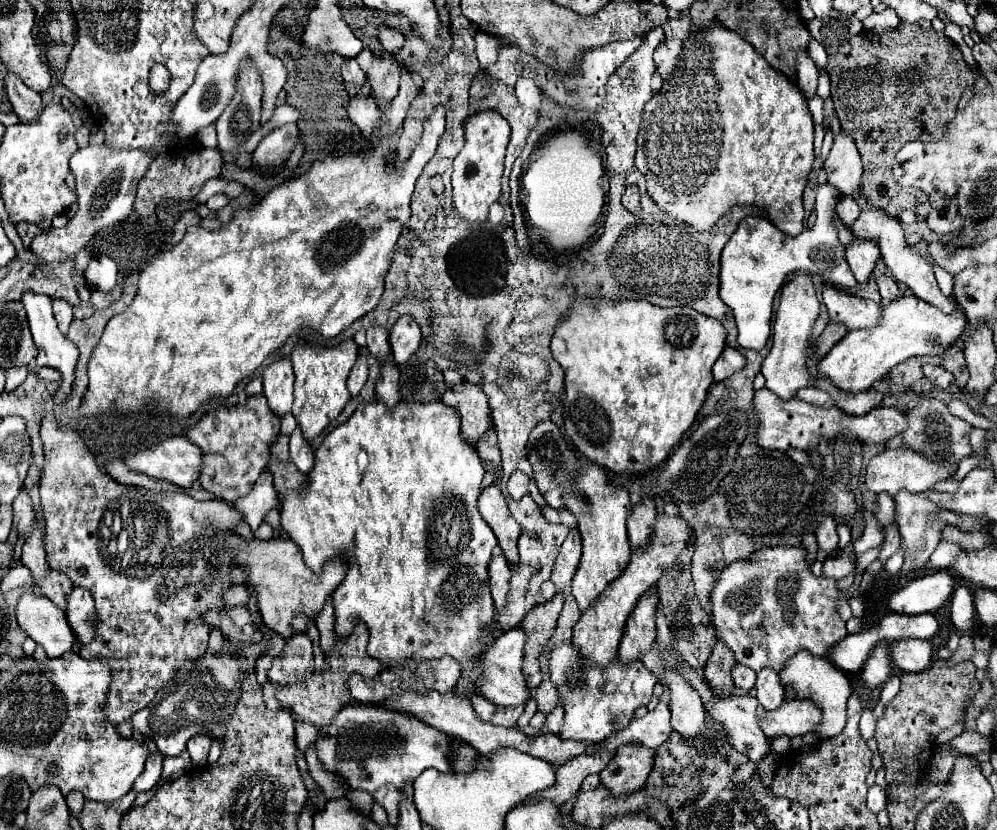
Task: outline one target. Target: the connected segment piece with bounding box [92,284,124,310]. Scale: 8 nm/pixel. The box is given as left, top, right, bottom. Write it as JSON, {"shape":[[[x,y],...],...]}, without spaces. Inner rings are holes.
{"shape":[[[118,284],[116,288],[112,288],[110,292],[102,292],[102,290],[92,290],[92,304],[94,304],[94,310],[102,310],[104,306],[120,300],[124,288],[122,284]]]}

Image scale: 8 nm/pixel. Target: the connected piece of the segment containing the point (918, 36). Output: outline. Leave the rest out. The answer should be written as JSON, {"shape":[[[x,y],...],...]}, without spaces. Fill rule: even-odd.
{"shape":[[[900,24],[898,28],[894,30],[888,30],[888,32],[862,32],[854,38],[850,38],[850,54],[830,54],[828,56],[828,66],[826,66],[826,72],[830,76],[830,84],[832,84],[832,100],[834,100],[834,108],[836,108],[836,114],[838,114],[838,120],[842,124],[842,130],[846,134],[850,134],[854,140],[856,140],[856,146],[862,154],[862,164],[864,164],[864,174],[862,174],[862,184],[860,184],[860,196],[874,208],[880,208],[884,210],[888,216],[900,216],[904,210],[914,210],[920,218],[926,218],[928,212],[930,212],[930,202],[928,202],[928,196],[922,192],[922,190],[910,190],[910,188],[902,188],[894,176],[892,176],[892,164],[894,164],[894,156],[896,152],[910,140],[922,140],[922,142],[936,142],[942,138],[942,132],[948,124],[950,118],[956,116],[956,106],[960,102],[960,96],[964,92],[966,86],[972,86],[974,82],[974,72],[966,66],[964,58],[962,58],[962,52],[958,48],[958,44],[954,44],[944,32],[936,32],[934,28],[922,28],[918,24]]]}

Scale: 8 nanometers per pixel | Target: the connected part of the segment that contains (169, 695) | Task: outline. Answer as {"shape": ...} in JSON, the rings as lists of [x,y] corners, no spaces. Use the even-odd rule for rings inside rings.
{"shape":[[[264,638],[260,644],[244,644],[244,642],[228,642],[224,640],[222,652],[212,654],[206,652],[196,660],[188,660],[182,664],[182,668],[174,674],[172,680],[166,682],[162,692],[156,694],[156,698],[142,710],[138,710],[132,716],[132,728],[138,730],[144,738],[154,740],[158,750],[164,756],[178,756],[186,750],[186,742],[192,736],[210,734],[212,736],[212,748],[208,754],[208,764],[214,764],[222,754],[222,742],[224,734],[222,728],[234,714],[234,708],[240,698],[240,686],[250,674],[250,670],[256,668],[258,658],[268,650],[268,640]],[[192,700],[200,706],[200,716],[196,720],[196,726],[192,726]]]}

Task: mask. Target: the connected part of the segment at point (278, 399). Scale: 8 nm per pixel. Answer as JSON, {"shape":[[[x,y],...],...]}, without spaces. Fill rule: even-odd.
{"shape":[[[290,356],[280,358],[264,368],[262,372],[264,380],[264,396],[268,400],[268,406],[274,414],[284,416],[292,408],[292,386],[294,386],[294,372],[292,372],[292,360]]]}

